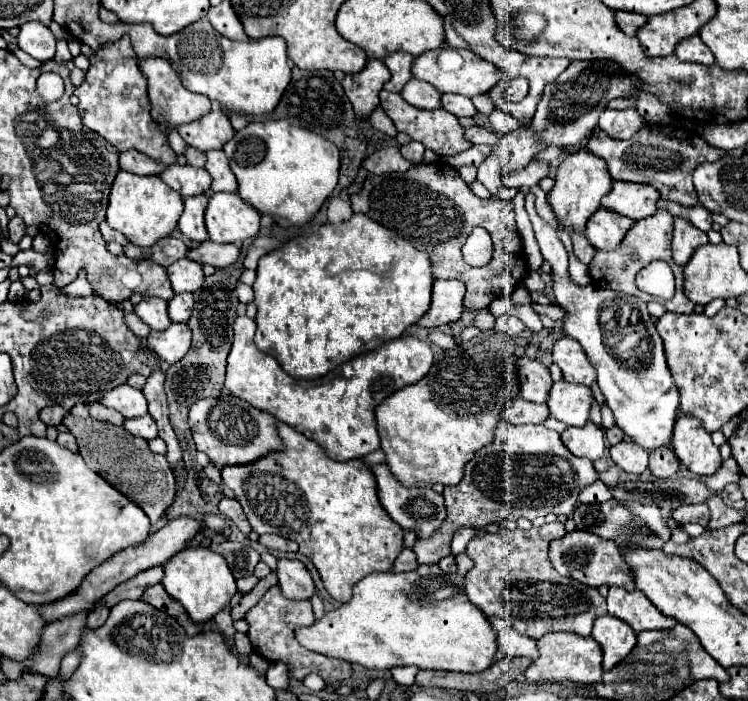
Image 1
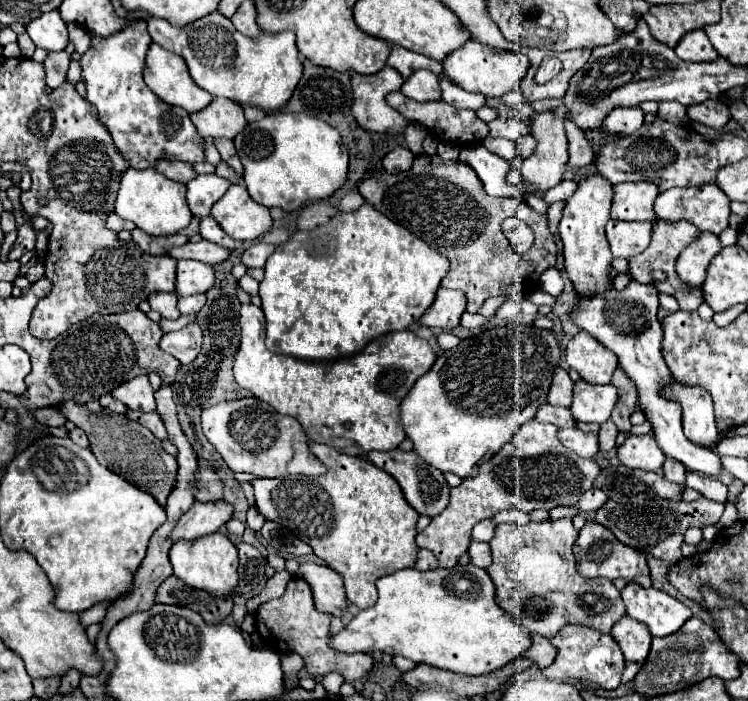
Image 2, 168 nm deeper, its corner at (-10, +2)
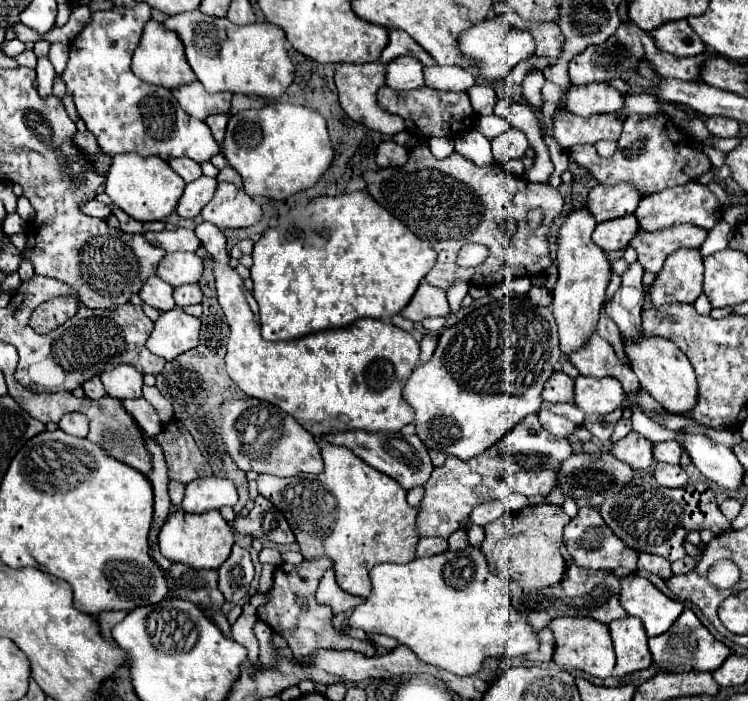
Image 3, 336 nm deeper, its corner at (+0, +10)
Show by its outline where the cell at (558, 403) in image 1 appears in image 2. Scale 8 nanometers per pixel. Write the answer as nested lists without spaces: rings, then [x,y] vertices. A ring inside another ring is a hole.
[[[585,380],[575,382],[573,390],[573,404],[571,412],[575,420],[579,422],[597,422],[603,424],[609,420],[615,404],[617,404],[617,388],[607,386],[595,386]]]

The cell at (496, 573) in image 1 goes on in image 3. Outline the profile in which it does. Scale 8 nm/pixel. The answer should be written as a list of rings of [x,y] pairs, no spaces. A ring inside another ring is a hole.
[[[537,504],[517,512],[507,512],[485,526],[485,540],[481,544],[481,552],[487,558],[489,570],[503,580],[507,578],[513,606],[527,618],[527,624],[531,624],[537,632],[557,616],[589,616],[603,624],[625,616],[625,610],[619,604],[619,580],[607,570],[583,570],[571,562],[571,556],[563,546],[563,528],[569,522],[571,518],[559,506]]]

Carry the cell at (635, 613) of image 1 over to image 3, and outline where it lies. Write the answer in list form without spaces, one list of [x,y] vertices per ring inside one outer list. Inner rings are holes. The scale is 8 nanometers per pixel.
[[[629,574],[621,580],[621,606],[629,616],[641,618],[649,636],[663,634],[683,612],[683,602],[665,596],[647,578]]]

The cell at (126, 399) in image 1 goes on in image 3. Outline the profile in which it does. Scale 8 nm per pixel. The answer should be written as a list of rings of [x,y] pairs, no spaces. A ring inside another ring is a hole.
[[[119,364],[117,368],[103,372],[101,382],[109,396],[117,400],[125,398],[141,398],[141,386],[143,386],[143,374],[139,374],[129,364]]]

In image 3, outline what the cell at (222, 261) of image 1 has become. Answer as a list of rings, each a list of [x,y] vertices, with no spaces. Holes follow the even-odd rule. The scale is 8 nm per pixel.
[[[177,228],[177,230],[163,230],[163,232],[149,232],[145,236],[151,244],[161,246],[165,252],[177,252],[177,250],[187,250],[187,252],[197,252],[203,244],[195,236],[193,230],[187,228]]]

